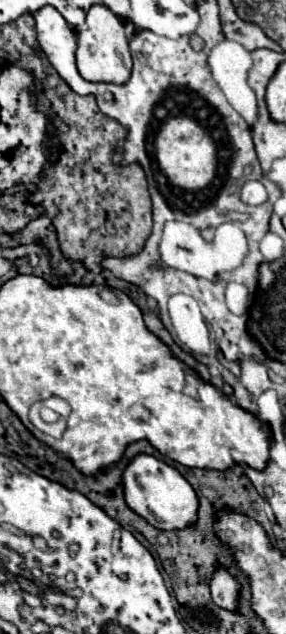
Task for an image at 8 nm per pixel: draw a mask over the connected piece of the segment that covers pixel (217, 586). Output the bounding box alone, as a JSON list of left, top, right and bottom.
[210,567,238,609]

